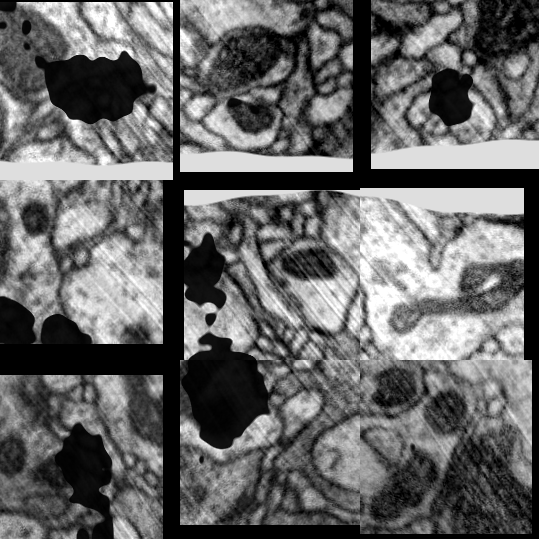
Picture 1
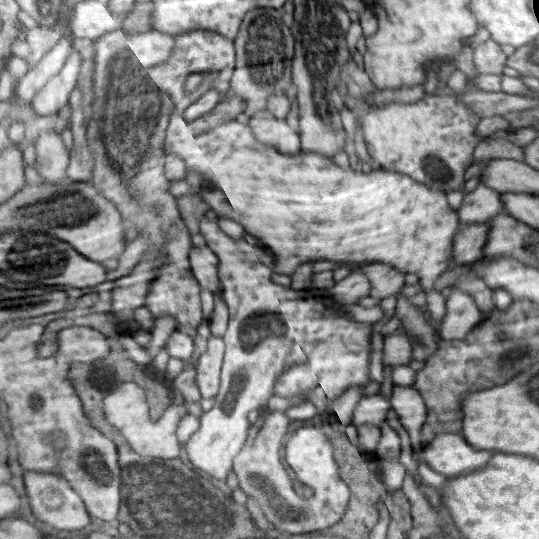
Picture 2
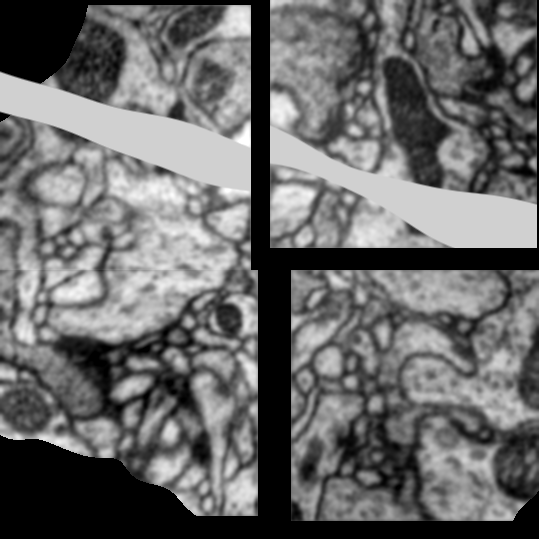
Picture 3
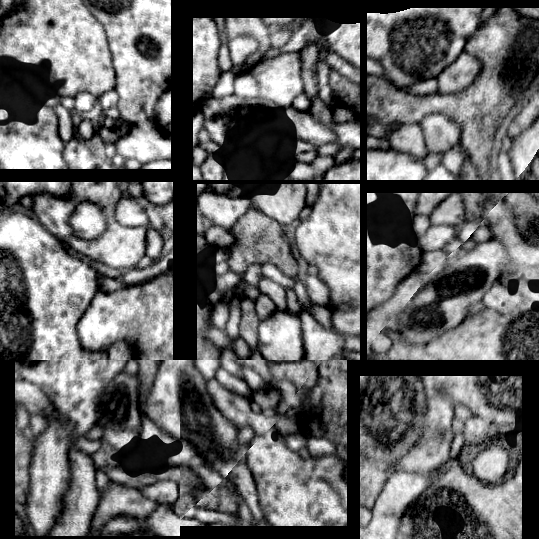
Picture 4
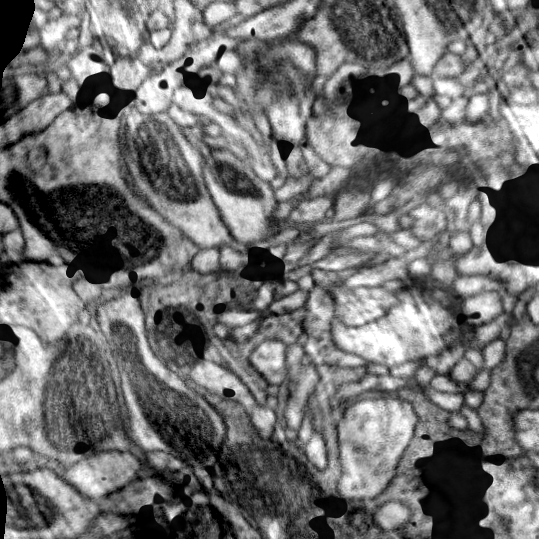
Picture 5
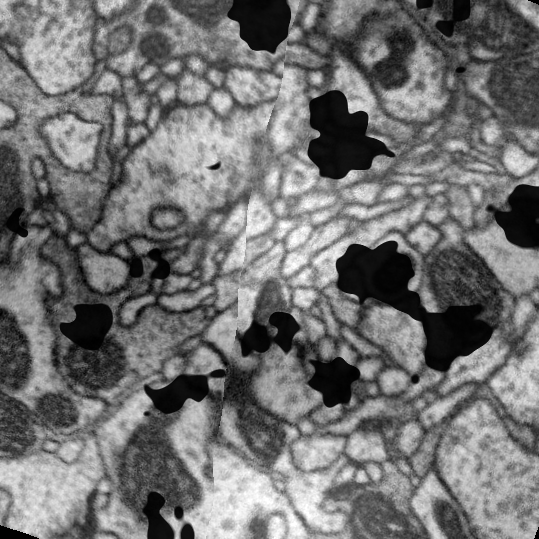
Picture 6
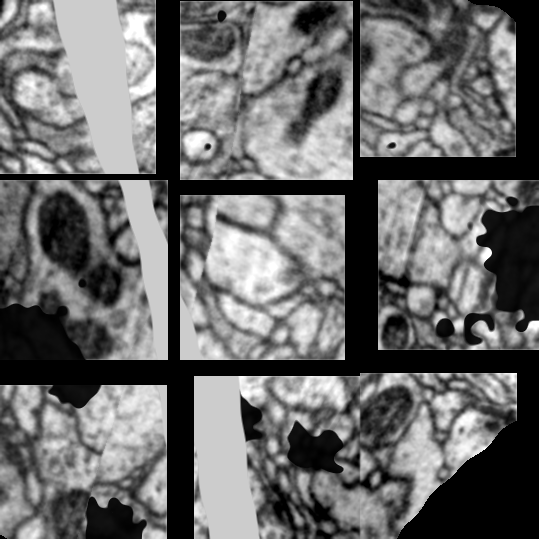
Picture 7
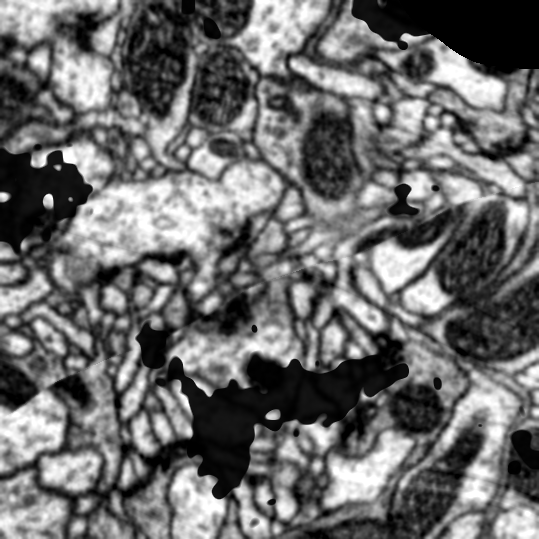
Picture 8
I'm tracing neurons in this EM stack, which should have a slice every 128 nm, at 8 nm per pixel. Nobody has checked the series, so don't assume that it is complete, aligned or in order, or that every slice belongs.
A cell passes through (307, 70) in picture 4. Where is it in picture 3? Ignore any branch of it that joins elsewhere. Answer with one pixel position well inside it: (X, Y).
(162, 403)

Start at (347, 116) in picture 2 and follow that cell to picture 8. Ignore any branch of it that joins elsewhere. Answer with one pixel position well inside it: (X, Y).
(140, 148)

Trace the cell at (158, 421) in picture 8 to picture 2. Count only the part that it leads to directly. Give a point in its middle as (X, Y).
(367, 437)

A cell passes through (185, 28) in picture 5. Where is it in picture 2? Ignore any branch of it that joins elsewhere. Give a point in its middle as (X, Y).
(79, 165)

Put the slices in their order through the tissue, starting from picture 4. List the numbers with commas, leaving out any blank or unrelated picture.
4, 3, 7, 1, 6, 5, 8, 2

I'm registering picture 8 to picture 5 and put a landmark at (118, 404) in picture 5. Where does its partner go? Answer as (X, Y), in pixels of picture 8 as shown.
(495, 471)

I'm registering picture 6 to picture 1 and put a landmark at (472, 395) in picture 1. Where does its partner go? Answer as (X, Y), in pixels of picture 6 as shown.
(71, 428)

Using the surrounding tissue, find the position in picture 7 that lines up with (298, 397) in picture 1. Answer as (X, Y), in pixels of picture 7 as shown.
(86, 162)

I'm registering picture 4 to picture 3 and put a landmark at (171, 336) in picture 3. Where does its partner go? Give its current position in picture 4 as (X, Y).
(326, 171)

